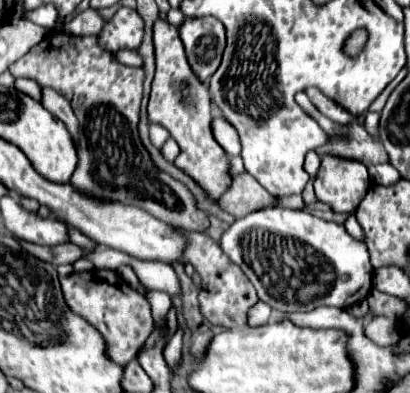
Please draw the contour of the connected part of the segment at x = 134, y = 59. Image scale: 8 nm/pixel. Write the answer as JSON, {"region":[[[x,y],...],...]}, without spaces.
{"region":[[[120,49],[120,51],[112,53],[112,55],[114,55],[114,59],[116,59],[118,63],[122,63],[122,65],[130,65],[130,67],[140,67],[140,65],[142,65],[140,55],[138,55],[136,51],[132,51],[132,49]]]}

